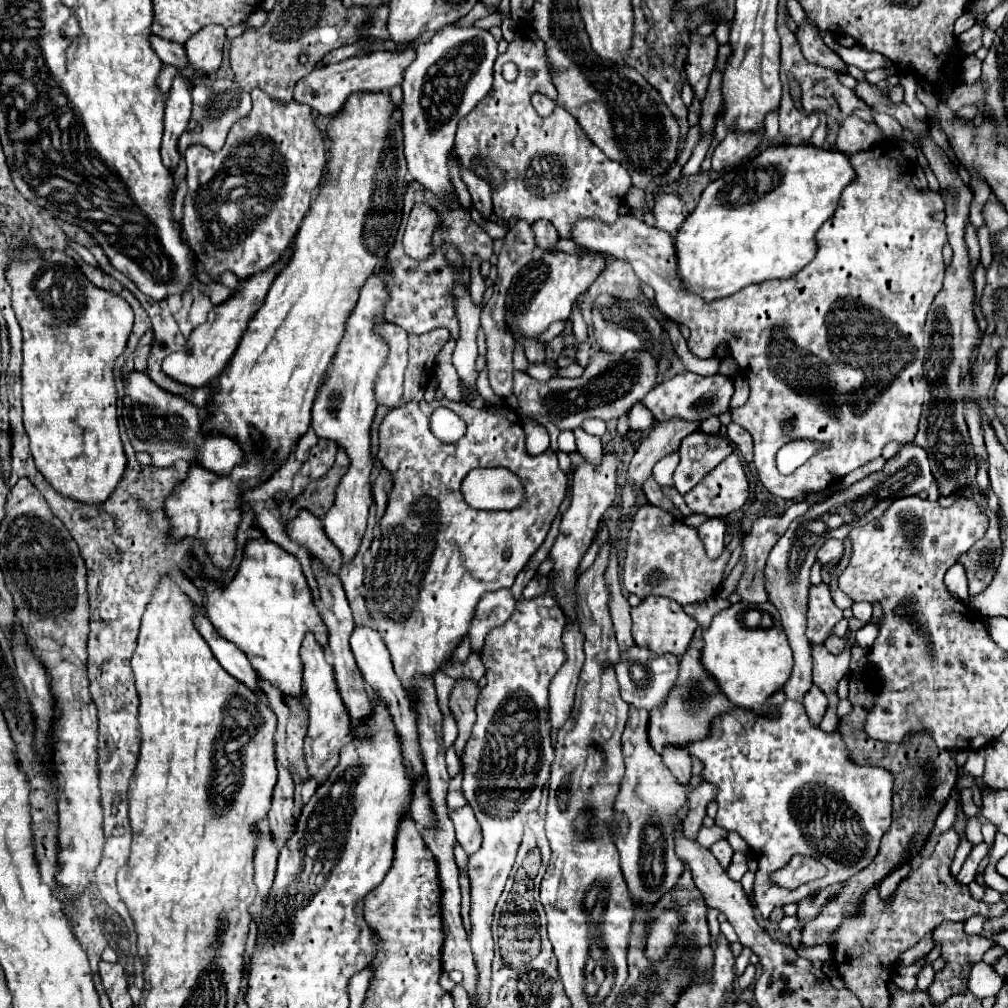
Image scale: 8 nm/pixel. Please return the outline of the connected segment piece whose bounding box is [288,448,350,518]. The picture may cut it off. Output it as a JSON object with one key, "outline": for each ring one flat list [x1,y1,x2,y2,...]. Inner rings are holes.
{"outline":[[338,448,334,466,322,478,318,478,318,480,314,480,314,482,308,484,308,488,304,490,304,496,292,504,288,516,292,518,298,512,298,508,306,508,306,510,310,510,316,516,326,514,334,506,336,488,338,488,342,476,350,468,348,464,350,464,350,460,346,456,346,450,344,448]]}

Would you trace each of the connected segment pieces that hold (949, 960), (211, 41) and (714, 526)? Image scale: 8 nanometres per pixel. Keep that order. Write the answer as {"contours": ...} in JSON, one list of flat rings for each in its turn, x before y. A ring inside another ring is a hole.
{"contours":[[[942,922,940,926,936,926,932,930,932,938,934,938,934,944,942,946,942,956,940,958,944,960,944,968,936,972,934,982,930,984,930,988,926,990,926,994,930,996,930,1000,932,1000,934,1006,940,1006,950,996,964,994,968,990,968,974,970,974,970,968,976,962,982,960,984,952,992,946,992,942,988,942,986,938,976,936,976,934,966,934,964,932,964,922]],[[210,24,202,28,198,34,194,34,194,38,190,38,184,46,190,60,190,68,182,72,182,76,190,78,192,70,204,76,212,76,220,66,224,42,226,42,226,30,218,24]],[[708,518,696,528,700,540,706,546,706,552,710,558,718,558,718,554,724,550,724,534,726,534,726,522,722,518]]]}

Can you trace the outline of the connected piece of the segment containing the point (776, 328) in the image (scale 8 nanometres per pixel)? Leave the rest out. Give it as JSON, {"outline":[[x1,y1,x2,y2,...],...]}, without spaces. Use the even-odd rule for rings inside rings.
{"outline":[[880,144,852,154,850,164,856,178,844,188,834,216,816,232,818,250,812,262,792,278,750,284,730,298,702,302,702,298,686,294,674,270,674,238,638,218,620,216,614,226,580,222,572,238,588,250,608,252,630,262,636,276,654,288,658,308,674,322,690,328,688,346,692,354,710,358,720,342,730,346,750,384,748,402,730,410,730,414,754,438,754,466,760,482,780,498,826,490,848,472,878,458,884,444,914,440,928,390,924,380,924,322,934,296,942,288,942,246,946,244,946,226,934,220,932,214,944,210,944,202,940,192,918,190,912,184,912,164,900,154,896,144],[784,418,794,418,794,432,788,436,780,432],[804,438,824,448,790,476,778,474,776,452,786,442]]}

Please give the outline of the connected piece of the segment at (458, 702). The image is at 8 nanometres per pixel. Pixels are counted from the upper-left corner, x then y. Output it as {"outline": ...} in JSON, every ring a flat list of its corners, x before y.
{"outline":[[458,680,452,694,450,694,450,712,456,718,458,724,458,738,454,742,456,752,462,754,470,734,472,734,472,726,476,722,476,698,478,698,478,688,474,680]]}

